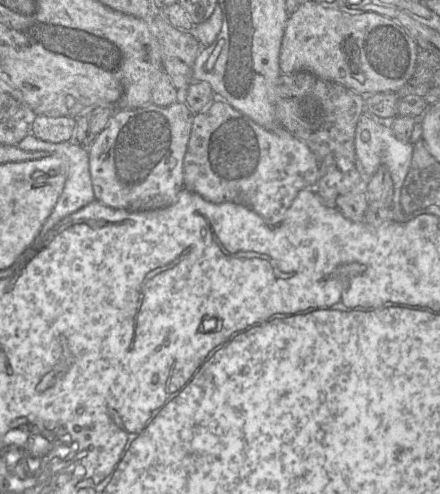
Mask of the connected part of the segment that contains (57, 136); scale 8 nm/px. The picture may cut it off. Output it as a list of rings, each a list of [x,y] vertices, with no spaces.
[[[38,115],[32,124],[33,136],[51,142],[73,141],[76,118]]]

